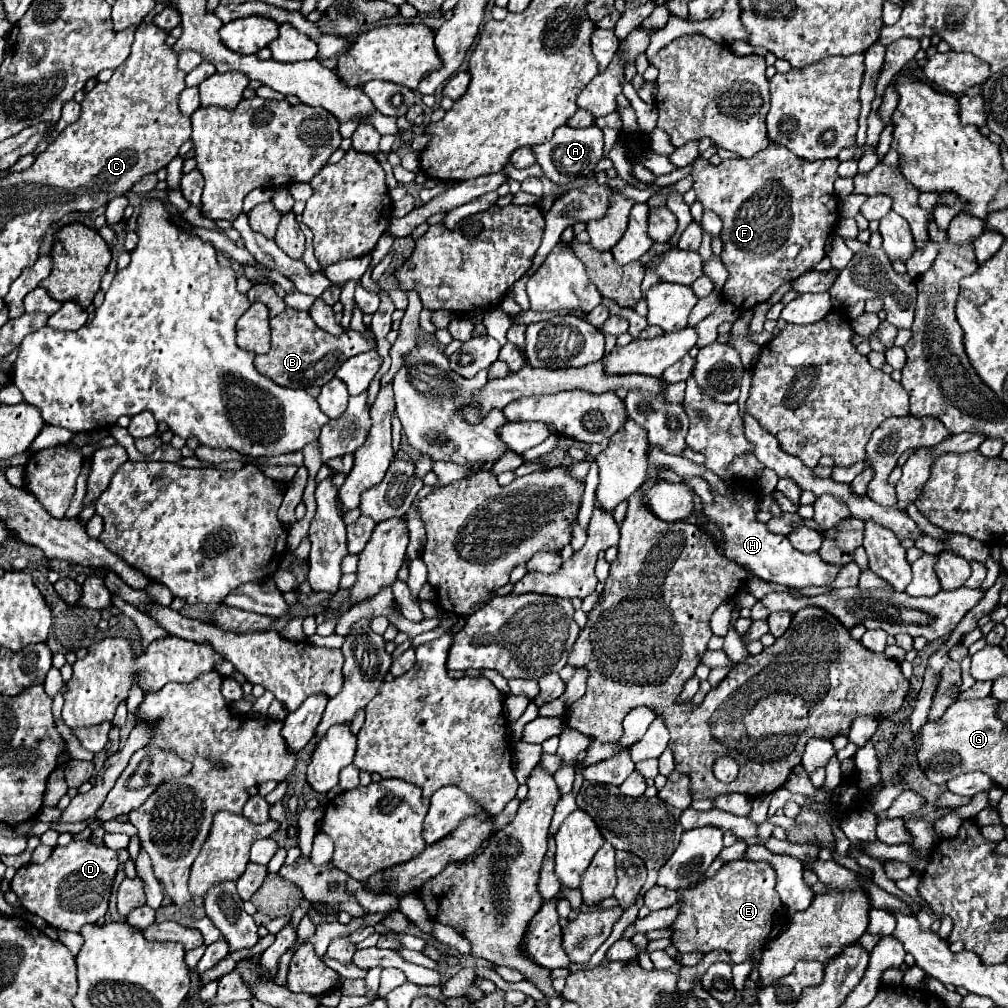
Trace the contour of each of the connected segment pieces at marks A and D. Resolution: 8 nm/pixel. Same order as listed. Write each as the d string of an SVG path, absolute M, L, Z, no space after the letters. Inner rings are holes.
M563 125L561 129L557 129L557 133L553 135L553 139L549 143L537 145L537 147L533 147L533 151L537 155L537 163L541 165L545 177L549 181L553 181L555 185L565 185L579 177L587 177L595 169L595 165L601 161L603 131L597 125L591 125L585 129L571 129L571 127Z
M71 841L65 847L57 845L45 863L21 867L11 881L11 891L19 897L23 907L39 915L49 927L79 933L83 925L95 923L107 913L117 869L117 851L93 841Z

